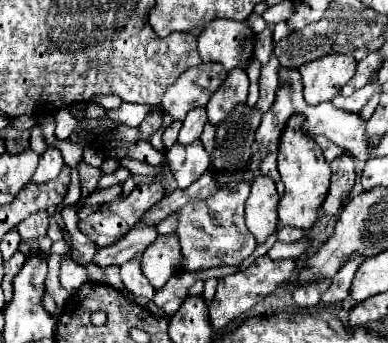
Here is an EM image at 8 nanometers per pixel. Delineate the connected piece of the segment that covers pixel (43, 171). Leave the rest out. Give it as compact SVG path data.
M47 148L41 156L39 156L39 166L33 174L33 182L35 184L45 184L45 182L51 182L53 178L59 176L61 168L65 166L63 162L63 154L61 150L57 148Z

